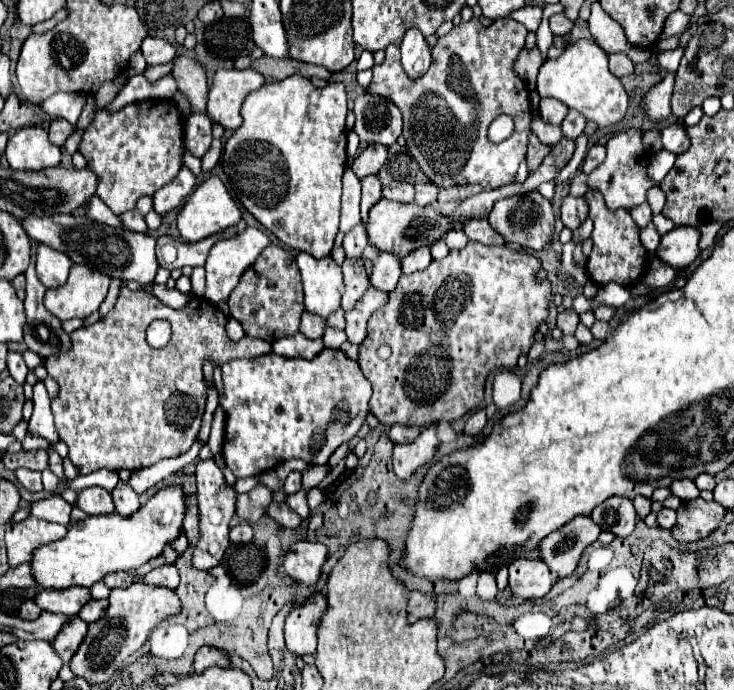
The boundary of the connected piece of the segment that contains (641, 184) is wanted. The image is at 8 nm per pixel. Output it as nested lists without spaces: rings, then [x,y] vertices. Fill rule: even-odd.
[[[625,130],[625,132],[611,136],[609,142],[605,144],[607,156],[605,156],[603,164],[599,164],[587,178],[589,190],[603,194],[603,198],[611,210],[619,210],[619,208],[631,210],[633,206],[641,204],[645,200],[647,190],[655,186],[655,182],[647,176],[649,150],[645,150],[641,138],[643,138],[643,132],[639,132],[639,130]]]

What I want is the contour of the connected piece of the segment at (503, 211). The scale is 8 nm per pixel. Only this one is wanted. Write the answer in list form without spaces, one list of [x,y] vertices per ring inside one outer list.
[[[527,192],[527,194],[519,194],[519,196],[511,196],[495,202],[487,220],[501,236],[505,236],[507,242],[515,242],[535,252],[543,250],[543,246],[549,244],[553,234],[553,224],[555,224],[551,202],[545,200],[539,192]]]

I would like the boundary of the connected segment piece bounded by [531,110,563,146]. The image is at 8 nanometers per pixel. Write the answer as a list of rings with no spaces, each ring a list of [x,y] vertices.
[[[533,110],[533,120],[531,120],[531,130],[539,136],[539,140],[543,142],[543,144],[557,144],[563,136],[561,136],[561,128],[559,126],[553,126],[553,124],[547,124],[543,118],[541,118],[541,114],[539,114],[539,110]]]

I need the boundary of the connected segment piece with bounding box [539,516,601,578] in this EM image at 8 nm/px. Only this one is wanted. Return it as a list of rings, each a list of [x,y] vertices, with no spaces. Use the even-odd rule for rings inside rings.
[[[577,516],[539,544],[541,558],[557,578],[565,578],[575,570],[583,550],[591,546],[599,534],[601,528],[597,528],[589,516]]]

